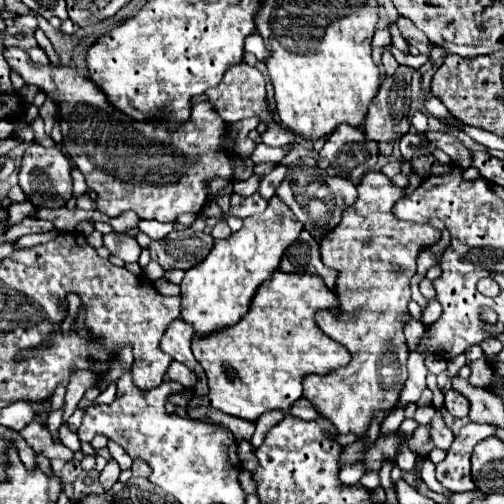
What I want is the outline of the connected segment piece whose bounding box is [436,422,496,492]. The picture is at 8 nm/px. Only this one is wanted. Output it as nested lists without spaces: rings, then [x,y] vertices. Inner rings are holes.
[[[468,422],[466,426],[462,426],[448,450],[446,460],[436,466],[436,478],[440,480],[440,484],[444,484],[444,487],[452,492],[477,490],[470,470],[472,450],[478,444],[478,440],[484,440],[494,434],[494,426],[484,426],[476,422]]]

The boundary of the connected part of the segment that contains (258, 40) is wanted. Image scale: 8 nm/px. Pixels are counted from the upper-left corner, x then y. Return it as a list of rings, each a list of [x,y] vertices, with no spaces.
[[[258,32],[246,38],[246,52],[254,54],[256,60],[260,60],[260,62],[264,62],[268,58],[268,48],[264,46],[264,40],[262,40],[262,36]]]

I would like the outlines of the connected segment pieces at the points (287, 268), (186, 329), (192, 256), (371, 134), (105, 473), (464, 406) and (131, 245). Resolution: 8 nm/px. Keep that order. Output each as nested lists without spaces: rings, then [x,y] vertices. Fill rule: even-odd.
[[[306,230],[300,232],[298,242],[286,250],[280,270],[288,274],[316,274],[330,290],[336,290],[336,270],[320,262],[320,246]]]
[[[180,318],[176,322],[172,322],[162,338],[162,348],[166,354],[170,354],[176,362],[182,362],[184,366],[188,366],[196,376],[198,376],[198,384],[194,388],[194,396],[204,396],[208,394],[208,384],[206,384],[206,374],[202,370],[202,366],[196,362],[192,350],[190,350],[190,340],[192,340],[192,328],[188,324],[184,324],[184,320],[180,322]]]
[[[182,230],[170,232],[164,240],[156,240],[150,244],[150,256],[158,262],[164,270],[180,268],[190,270],[192,266],[200,264],[214,246],[214,238],[204,232],[196,230]]]
[[[398,66],[396,74],[390,78],[382,80],[382,86],[378,90],[378,98],[372,100],[366,122],[364,122],[364,134],[368,134],[368,140],[378,142],[378,152],[380,156],[390,156],[392,154],[392,144],[408,134],[410,122],[408,122],[408,112],[410,112],[410,80],[416,70],[408,66]]]
[[[108,462],[106,468],[102,470],[102,474],[100,474],[98,480],[100,480],[100,484],[102,484],[104,490],[110,490],[112,484],[118,480],[118,476],[120,476],[120,468],[118,468],[118,464],[116,464],[116,462]]]
[[[446,390],[444,394],[444,406],[454,418],[466,418],[468,416],[468,400],[454,390]]]
[[[116,232],[104,236],[104,246],[110,250],[110,254],[118,258],[138,258],[142,250],[130,234],[116,234]]]

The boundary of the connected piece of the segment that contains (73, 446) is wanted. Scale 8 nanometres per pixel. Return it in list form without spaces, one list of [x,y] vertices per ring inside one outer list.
[[[62,423],[59,430],[61,442],[73,452],[80,451],[81,443],[76,433],[72,433],[66,423]]]

